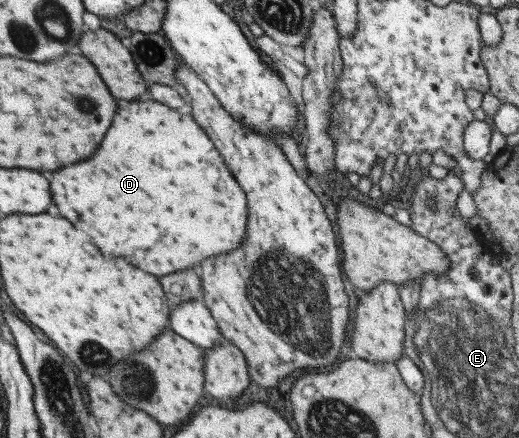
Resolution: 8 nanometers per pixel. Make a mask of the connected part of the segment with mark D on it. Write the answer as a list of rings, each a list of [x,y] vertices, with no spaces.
[[[147,100],[141,102],[123,101],[119,102],[117,112],[115,112],[115,120],[111,122],[99,150],[95,156],[81,160],[77,164],[65,166],[61,170],[57,170],[51,178],[49,178],[49,186],[51,186],[51,196],[55,206],[59,208],[59,214],[63,218],[67,218],[77,230],[83,230],[91,236],[93,244],[103,252],[103,254],[121,254],[125,256],[129,262],[139,264],[137,268],[143,268],[145,272],[151,272],[155,276],[167,276],[171,272],[177,270],[185,270],[185,268],[193,268],[199,262],[203,262],[207,256],[213,254],[223,254],[229,252],[233,248],[237,248],[245,236],[247,230],[247,201],[244,192],[241,190],[239,183],[231,176],[227,164],[223,162],[223,157],[207,136],[207,133],[195,122],[192,115],[181,115],[175,108],[169,108],[163,104]]]

